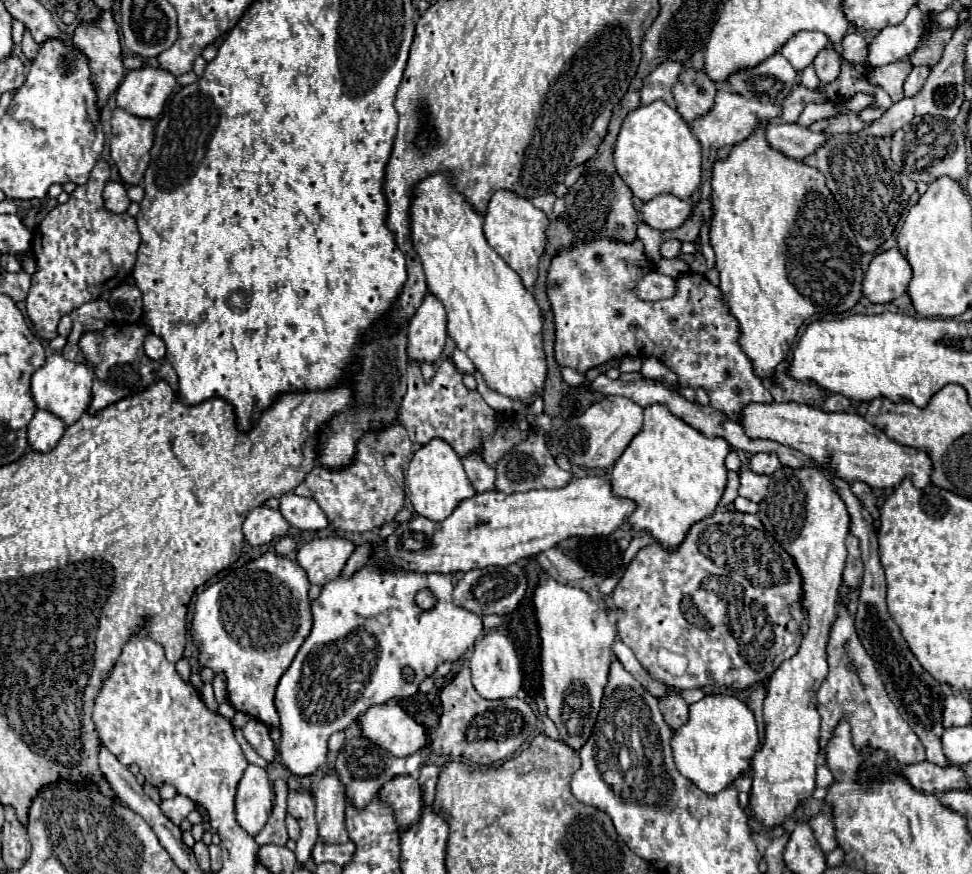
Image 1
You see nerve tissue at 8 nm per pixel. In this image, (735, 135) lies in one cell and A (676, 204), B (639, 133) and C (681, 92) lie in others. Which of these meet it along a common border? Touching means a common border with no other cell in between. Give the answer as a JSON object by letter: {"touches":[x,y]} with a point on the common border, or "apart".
{"A":"apart","B":{"touches":[695,136]},"C":{"touches":[708,111]}}

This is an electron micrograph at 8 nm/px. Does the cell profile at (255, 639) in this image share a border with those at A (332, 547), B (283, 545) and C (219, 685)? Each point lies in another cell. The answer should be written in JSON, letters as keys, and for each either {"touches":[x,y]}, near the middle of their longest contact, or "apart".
{"A":{"touches":[304,570]},"B":{"touches":[278,553]},"C":{"touches":[225,682]}}

